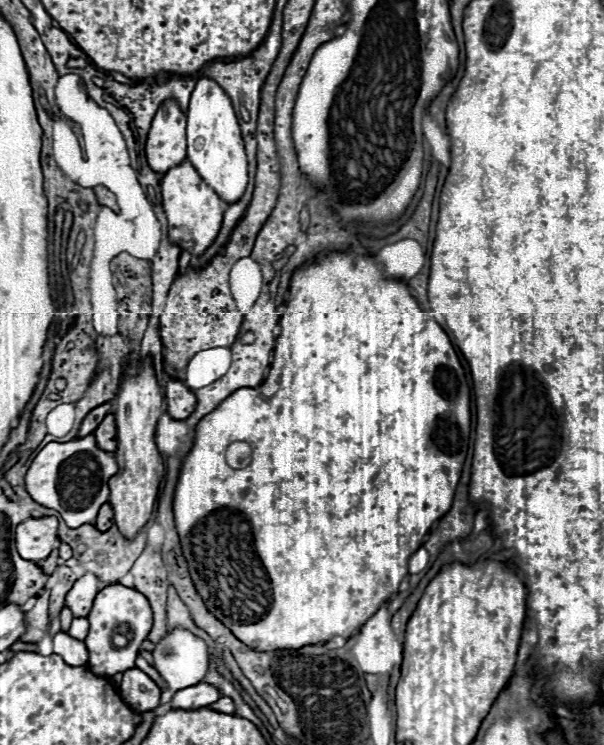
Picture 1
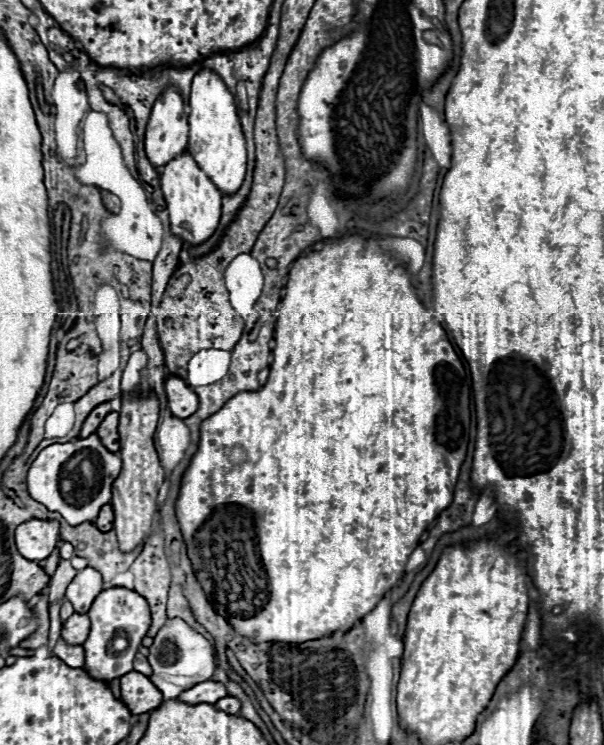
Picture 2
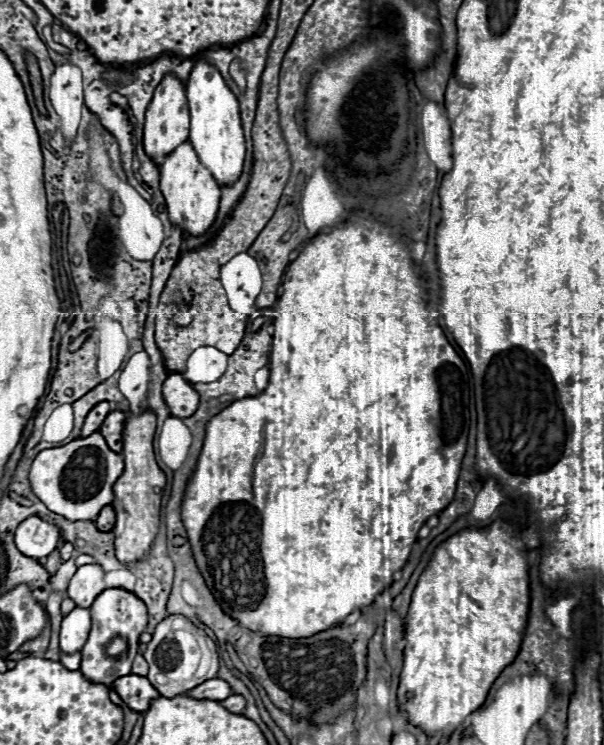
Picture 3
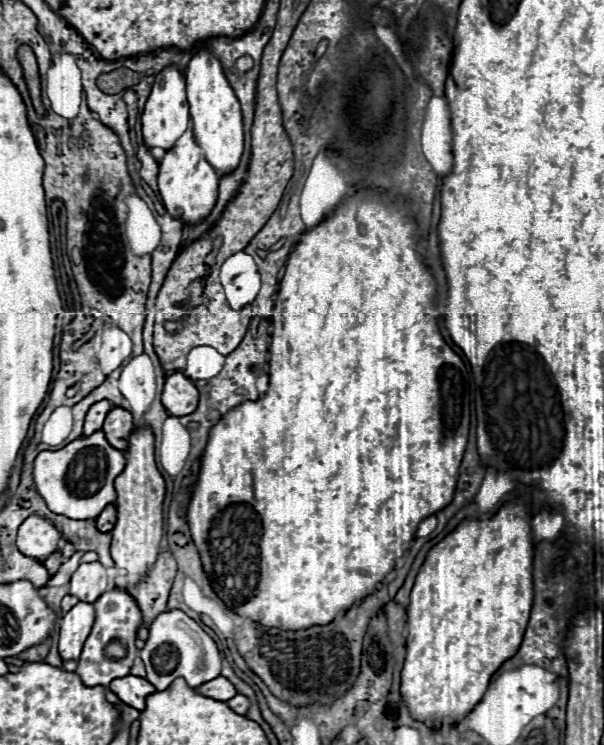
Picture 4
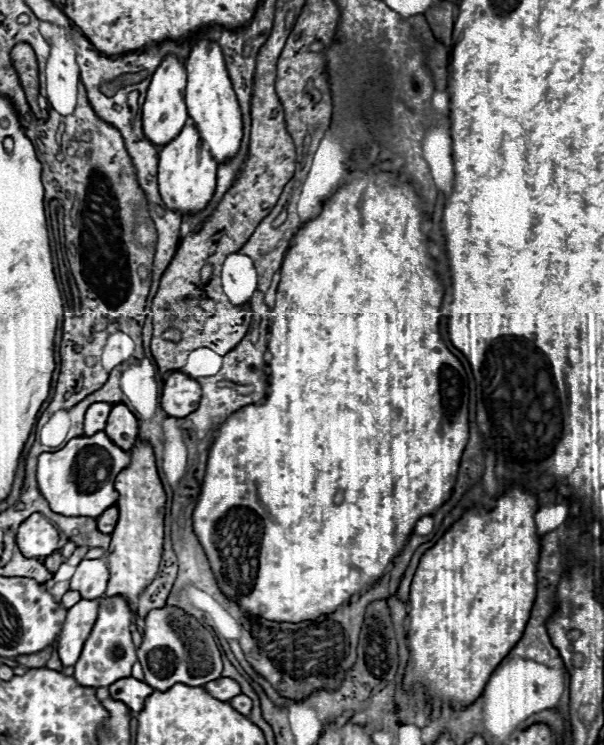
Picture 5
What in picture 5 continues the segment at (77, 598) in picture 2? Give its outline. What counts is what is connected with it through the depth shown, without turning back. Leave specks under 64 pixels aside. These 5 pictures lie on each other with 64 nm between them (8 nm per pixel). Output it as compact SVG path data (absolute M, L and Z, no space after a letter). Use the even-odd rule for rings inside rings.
M102 558L82 560L76 568L76 574L70 580L70 590L82 594L82 598L94 600L102 598L108 584L108 566Z

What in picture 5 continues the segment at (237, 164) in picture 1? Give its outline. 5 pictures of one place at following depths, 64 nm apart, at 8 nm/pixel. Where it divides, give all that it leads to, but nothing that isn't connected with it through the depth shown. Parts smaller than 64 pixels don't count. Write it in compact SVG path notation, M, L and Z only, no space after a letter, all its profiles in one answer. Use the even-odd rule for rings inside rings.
M200 38L190 50L190 56L186 60L186 72L188 72L188 84L186 84L188 116L194 120L194 126L198 128L204 144L210 148L214 160L226 162L240 148L242 114L232 82L228 78L222 48L208 38Z

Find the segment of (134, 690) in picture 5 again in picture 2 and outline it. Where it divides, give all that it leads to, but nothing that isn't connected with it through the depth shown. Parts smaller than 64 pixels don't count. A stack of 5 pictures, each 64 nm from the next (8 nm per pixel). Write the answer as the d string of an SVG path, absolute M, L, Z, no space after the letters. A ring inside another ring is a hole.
M128 672L120 678L120 692L122 702L130 708L132 714L144 714L154 710L162 702L162 694L148 676L140 672Z

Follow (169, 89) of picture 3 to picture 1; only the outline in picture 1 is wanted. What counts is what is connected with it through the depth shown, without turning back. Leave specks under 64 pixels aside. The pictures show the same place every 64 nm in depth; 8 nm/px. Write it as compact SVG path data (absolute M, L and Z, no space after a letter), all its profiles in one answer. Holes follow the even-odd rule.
M176 100L158 106L146 140L146 158L158 174L166 174L186 158L186 114Z

